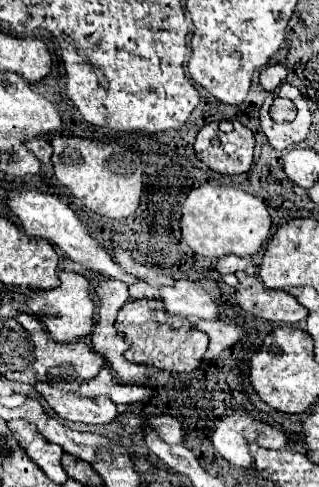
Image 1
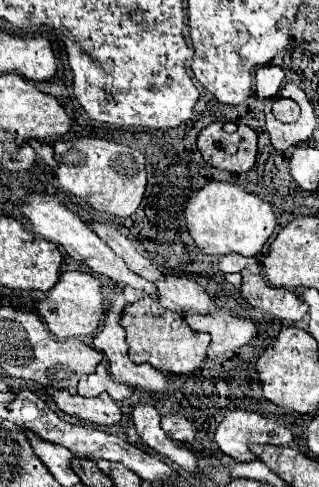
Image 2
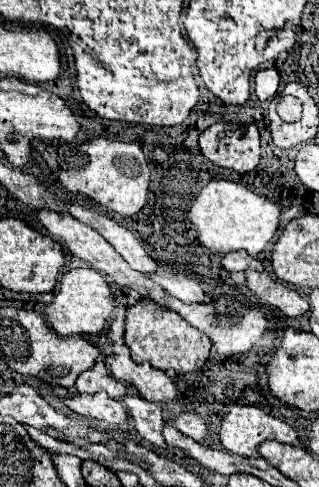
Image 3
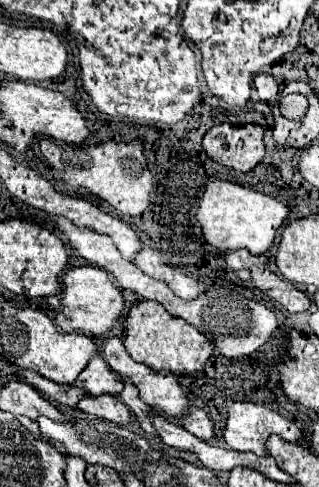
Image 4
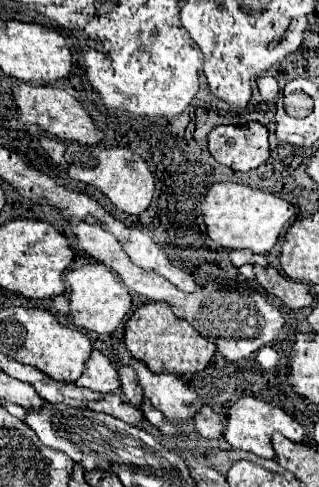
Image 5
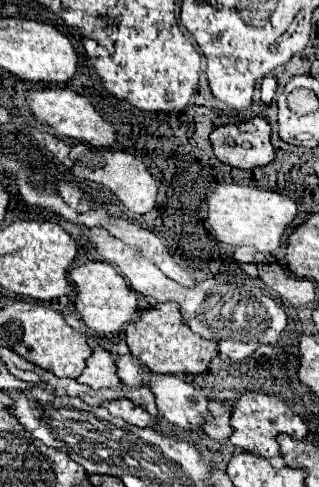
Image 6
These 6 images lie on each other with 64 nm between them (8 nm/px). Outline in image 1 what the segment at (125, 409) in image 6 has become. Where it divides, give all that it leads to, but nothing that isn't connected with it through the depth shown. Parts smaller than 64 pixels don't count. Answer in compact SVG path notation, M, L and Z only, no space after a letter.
M38 384L36 390L64 420L84 422L84 424L110 424L118 416L116 404L108 396L84 398L74 392L60 392L50 384Z

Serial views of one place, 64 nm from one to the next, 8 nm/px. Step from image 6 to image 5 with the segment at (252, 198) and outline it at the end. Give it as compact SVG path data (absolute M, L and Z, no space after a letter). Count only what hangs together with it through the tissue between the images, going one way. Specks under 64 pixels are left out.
M216 182L206 194L206 200L202 204L202 214L204 214L204 224L208 228L208 236L216 242L216 246L228 250L248 248L256 254L270 252L276 246L278 236L286 226L286 222L296 218L294 206L288 204L286 200L270 192L234 182Z

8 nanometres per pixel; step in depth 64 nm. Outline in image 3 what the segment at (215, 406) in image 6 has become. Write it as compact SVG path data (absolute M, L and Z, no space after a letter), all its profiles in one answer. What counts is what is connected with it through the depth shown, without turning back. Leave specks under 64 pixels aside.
M184 412L176 418L170 420L170 424L174 428L178 428L182 434L194 438L196 442L204 442L206 436L208 436L208 424L204 422L204 418L200 414L190 414L190 412Z

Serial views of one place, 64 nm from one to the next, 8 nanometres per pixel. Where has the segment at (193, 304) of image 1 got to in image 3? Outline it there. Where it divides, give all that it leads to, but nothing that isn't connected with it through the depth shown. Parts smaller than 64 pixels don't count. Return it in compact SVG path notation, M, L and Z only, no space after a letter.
M158 264L158 268L156 268L152 274L148 274L148 276L150 276L156 284L164 286L170 296L174 296L174 298L178 298L178 300L182 300L182 302L186 302L186 304L208 300L208 296L204 294L202 286L200 286L194 278L190 278L190 276L186 276L186 274L168 272L168 270L164 270L164 268Z

